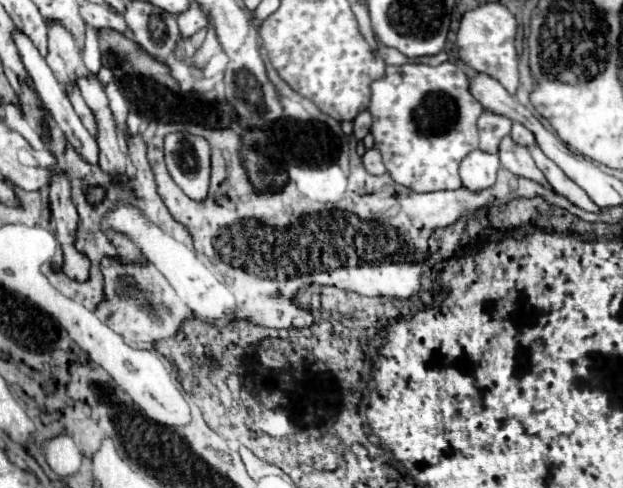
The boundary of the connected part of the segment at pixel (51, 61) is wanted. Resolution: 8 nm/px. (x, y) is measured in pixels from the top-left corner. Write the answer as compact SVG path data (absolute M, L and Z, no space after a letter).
M61 21L47 23L47 37L49 37L49 51L47 51L47 65L53 69L57 81L61 85L75 83L77 77L87 75L83 59L75 47L73 35L65 29Z

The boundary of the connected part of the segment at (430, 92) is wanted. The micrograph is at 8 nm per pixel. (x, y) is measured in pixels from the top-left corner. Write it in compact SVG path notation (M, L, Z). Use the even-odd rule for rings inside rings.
M453 61L441 63L437 67L407 63L401 67L387 67L383 79L371 83L371 105L369 113L373 117L371 133L375 137L375 147L383 155L387 173L403 187L409 187L419 193L457 189L459 181L459 163L463 157L479 147L479 129L477 119L483 113L479 101L469 93L469 79Z

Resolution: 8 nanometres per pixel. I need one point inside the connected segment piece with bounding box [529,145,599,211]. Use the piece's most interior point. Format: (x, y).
(557, 179)

